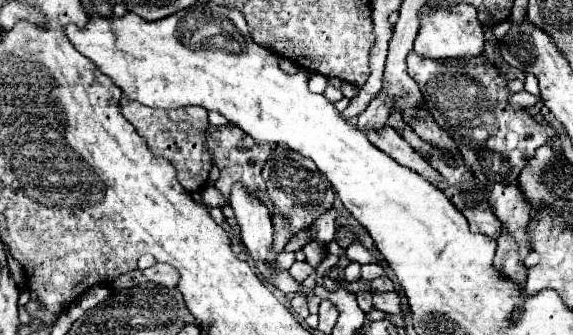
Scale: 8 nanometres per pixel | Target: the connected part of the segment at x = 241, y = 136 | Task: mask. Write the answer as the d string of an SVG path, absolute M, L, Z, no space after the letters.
M223 125L223 127L207 127L205 129L205 147L207 151L213 155L213 165L219 167L219 179L215 181L215 189L229 201L229 195L231 195L231 187L235 183L241 183L247 187L247 191L253 195L257 193L259 197L263 197L263 201L267 203L267 209L271 211L273 215L273 203L265 191L265 181L261 179L261 169L269 157L269 153L277 147L275 143L255 143L245 131L241 131L239 127L235 125Z

